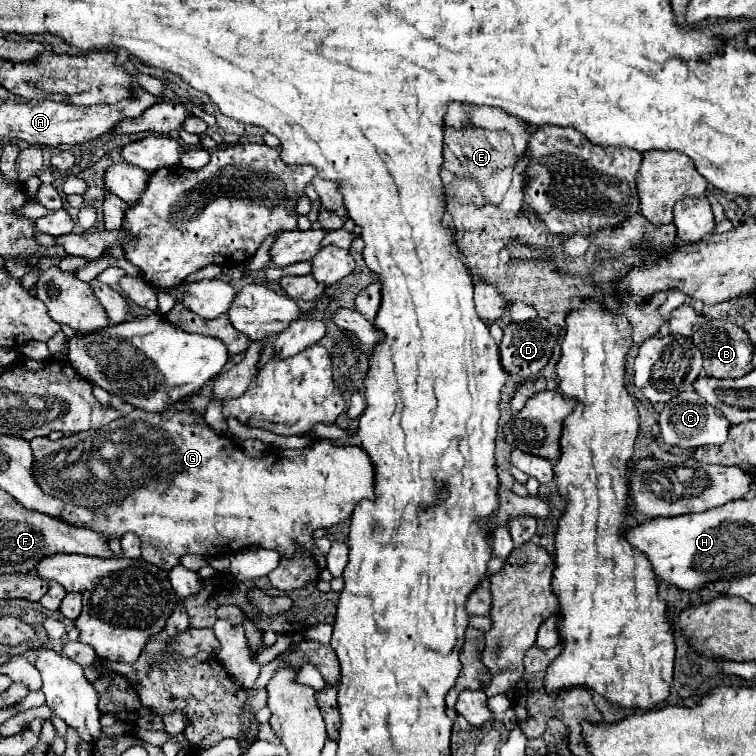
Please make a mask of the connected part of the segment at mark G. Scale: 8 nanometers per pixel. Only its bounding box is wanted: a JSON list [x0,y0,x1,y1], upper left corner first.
[32,408,374,570]

